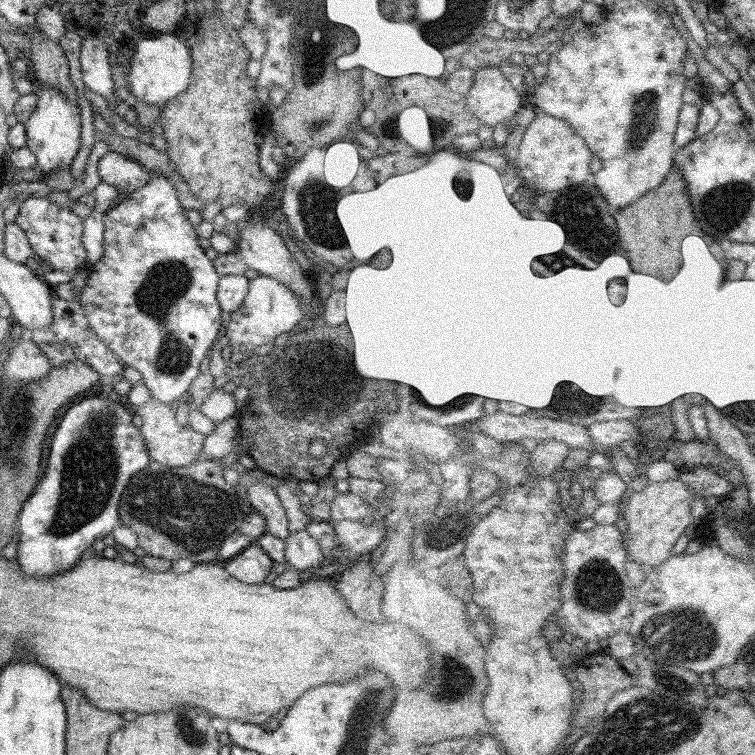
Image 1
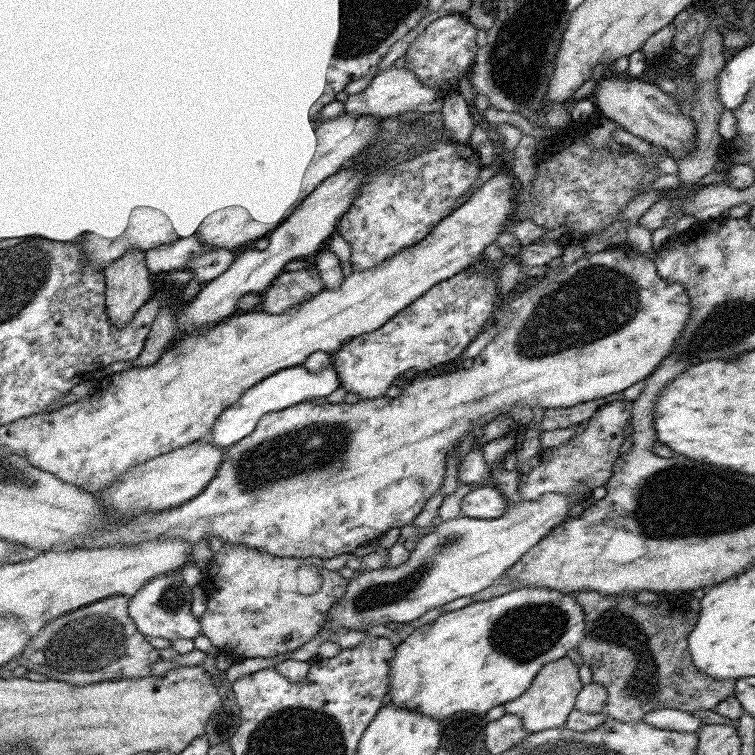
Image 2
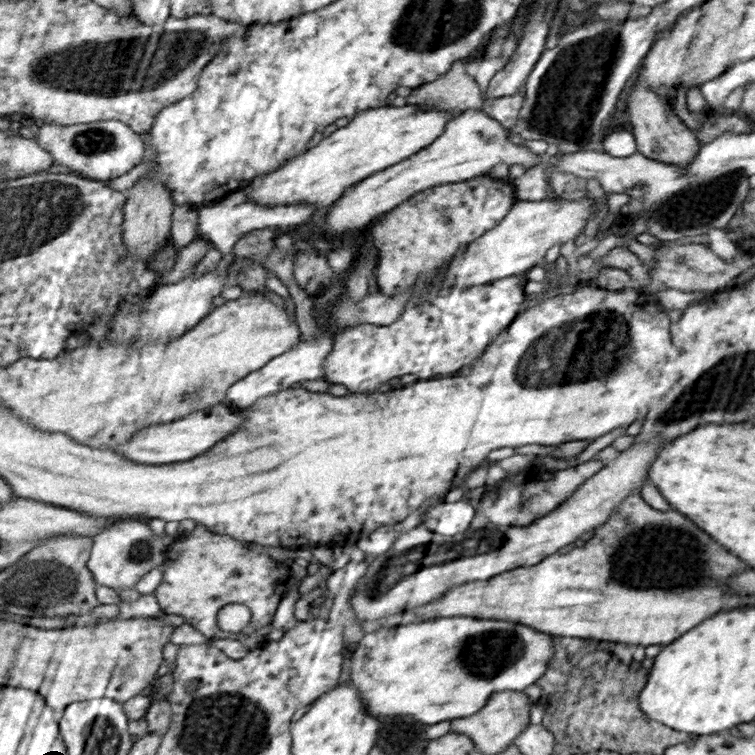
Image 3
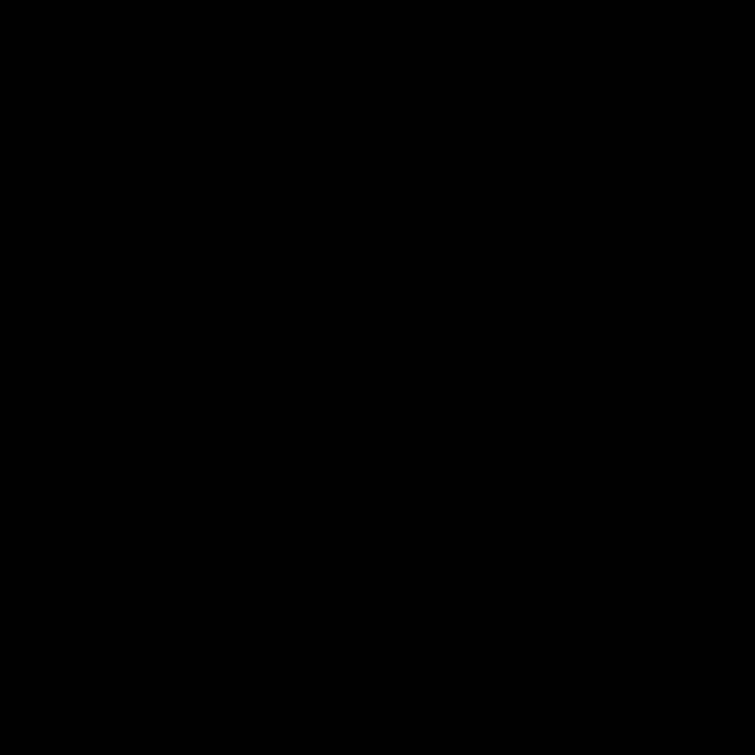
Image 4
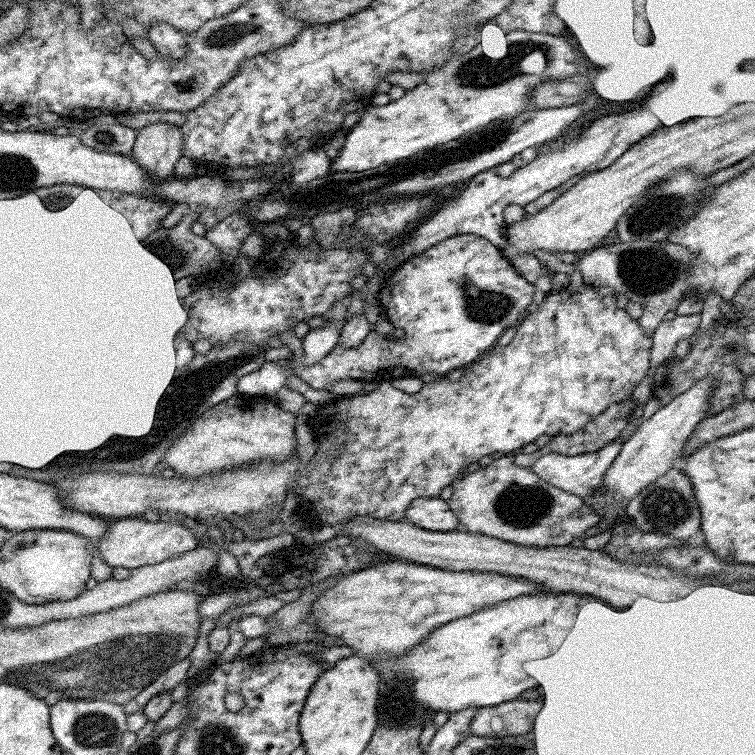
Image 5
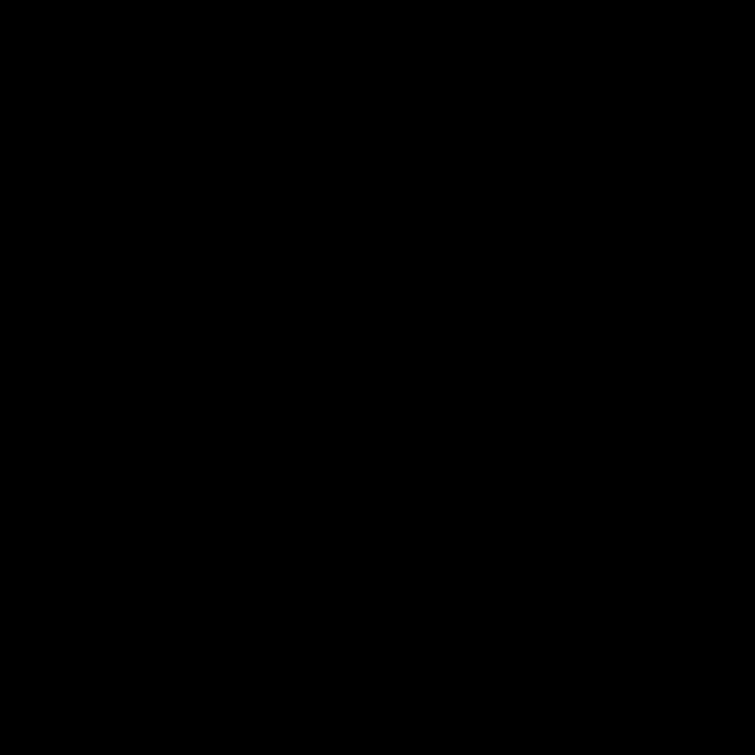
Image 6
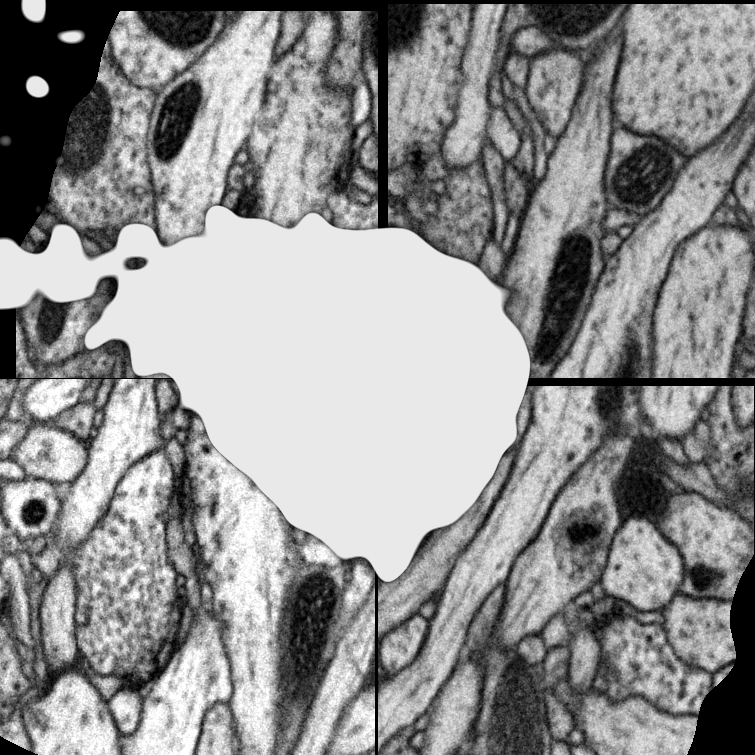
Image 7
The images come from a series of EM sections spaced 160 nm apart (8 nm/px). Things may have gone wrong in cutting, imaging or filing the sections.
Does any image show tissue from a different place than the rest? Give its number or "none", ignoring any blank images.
1

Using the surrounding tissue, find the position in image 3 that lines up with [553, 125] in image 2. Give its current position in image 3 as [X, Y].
[595, 160]

